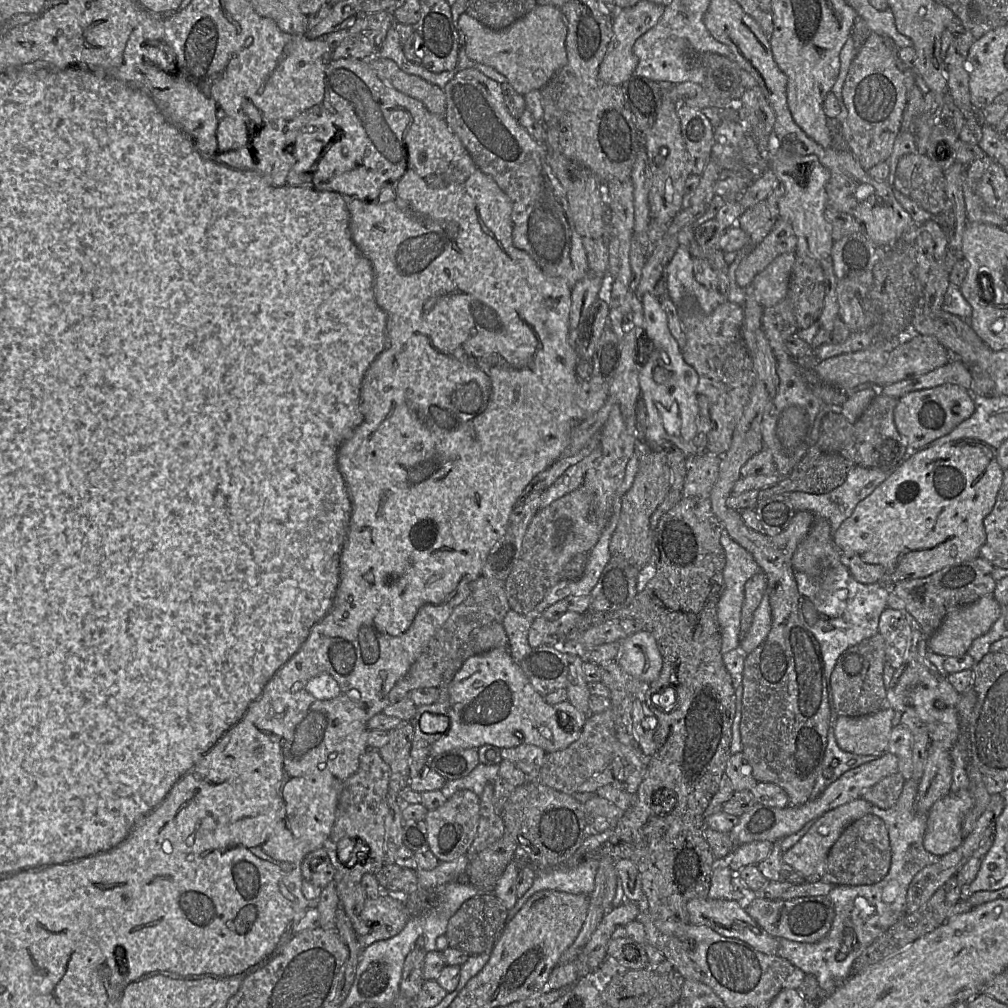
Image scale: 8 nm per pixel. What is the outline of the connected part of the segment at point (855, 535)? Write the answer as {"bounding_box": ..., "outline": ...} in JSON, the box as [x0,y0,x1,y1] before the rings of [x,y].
{"bounding_box":[833,439,1003,588],"outline":[[[961,439],[950,441],[942,445],[922,448],[918,451],[911,451],[869,496],[858,503],[852,515],[848,517],[834,533],[833,542],[841,551],[854,551],[864,562],[883,566],[885,573],[881,581],[878,583],[884,584],[889,588],[899,581],[929,576],[946,566],[958,564],[980,556],[980,548],[986,541],[984,519],[990,514],[996,503],[1002,482],[1003,471],[998,463],[997,449],[982,441],[975,439]]]}

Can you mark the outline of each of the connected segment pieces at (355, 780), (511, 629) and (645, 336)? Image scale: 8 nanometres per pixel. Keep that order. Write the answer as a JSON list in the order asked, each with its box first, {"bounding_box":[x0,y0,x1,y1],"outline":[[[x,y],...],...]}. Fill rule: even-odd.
[{"bounding_box":[323,749,390,897],"outline":[[[367,749],[360,757],[359,767],[343,784],[336,811],[336,818],[323,848],[335,868],[334,884],[338,897],[345,890],[360,884],[366,873],[375,874],[384,865],[386,816],[388,814],[388,787],[390,767],[383,761],[376,749]],[[344,838],[359,839],[369,848],[368,852],[358,852],[358,861],[352,866],[343,865],[337,855],[337,845]]]},{"bounding_box":[502,610,535,663],"outline":[[[509,610],[502,622],[509,640],[508,650],[517,663],[533,651],[528,643],[528,632],[534,618],[535,615],[521,615]]]},{"bounding_box":[637,293,699,459],"outline":[[[646,293],[640,300],[643,308],[643,330],[640,342],[647,342],[644,362],[640,360],[639,351],[637,355],[641,398],[645,403],[647,413],[645,442],[650,444],[657,441],[669,441],[688,459],[691,459],[697,455],[694,452],[693,438],[699,413],[696,392],[698,374],[684,361],[681,349],[669,331],[667,316],[661,307],[659,298]]]}]

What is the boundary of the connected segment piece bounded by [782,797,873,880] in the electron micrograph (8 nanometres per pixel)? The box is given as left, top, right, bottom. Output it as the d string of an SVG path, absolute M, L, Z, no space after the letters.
M863 798L854 799L844 805L834 808L820 816L810 829L790 849L783 852L783 861L794 870L801 873L807 880L820 879L827 855L833 844L847 826L863 816L871 813L872 804Z

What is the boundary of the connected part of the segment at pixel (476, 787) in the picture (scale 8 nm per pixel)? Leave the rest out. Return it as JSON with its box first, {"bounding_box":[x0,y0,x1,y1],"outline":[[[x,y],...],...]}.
{"bounding_box":[440,763,499,799],"outline":[[[479,763],[467,776],[456,780],[447,780],[440,791],[446,799],[459,790],[471,790],[480,796],[488,783],[494,783],[498,772],[499,765]]]}

